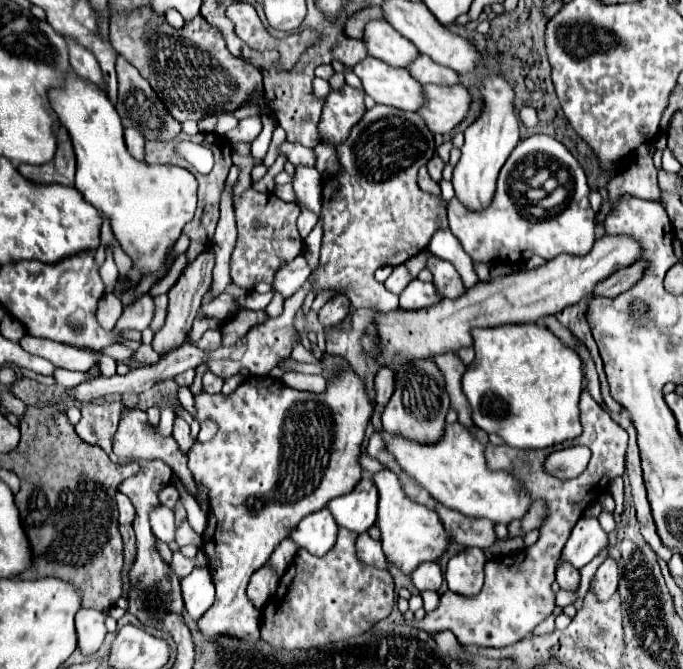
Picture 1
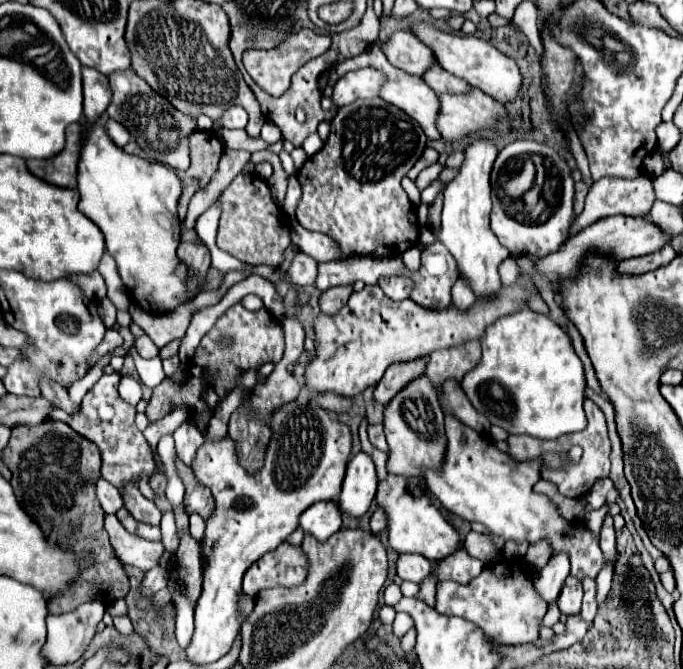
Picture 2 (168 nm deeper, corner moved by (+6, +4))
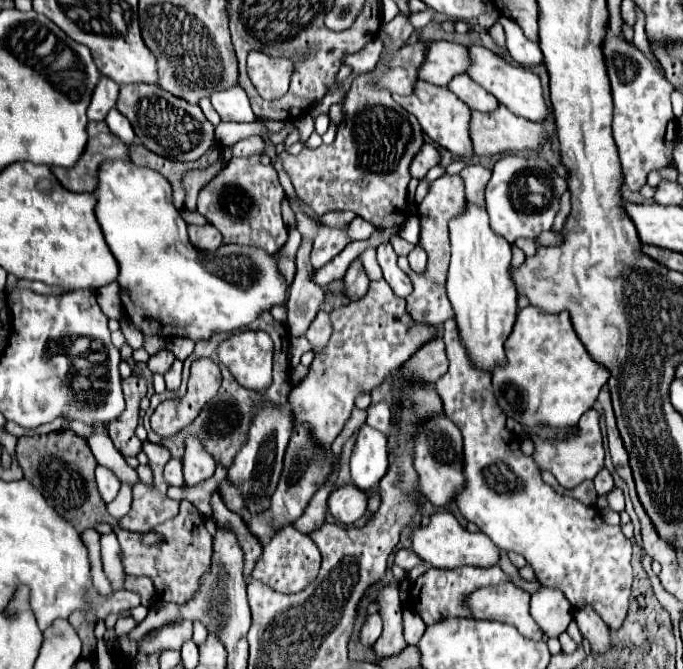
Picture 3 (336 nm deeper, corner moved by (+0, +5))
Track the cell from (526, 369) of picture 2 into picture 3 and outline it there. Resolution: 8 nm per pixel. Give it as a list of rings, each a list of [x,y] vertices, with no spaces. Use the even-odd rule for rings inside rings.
[[[528,305],[518,311],[516,325],[506,341],[506,357],[508,365],[496,367],[492,371],[492,383],[494,383],[494,393],[498,399],[498,405],[506,413],[506,417],[514,417],[522,425],[534,427],[534,425],[550,425],[550,427],[570,427],[576,425],[578,419],[594,405],[600,387],[608,381],[610,371],[596,363],[582,341],[578,339],[570,317],[566,311],[544,315],[540,309]]]

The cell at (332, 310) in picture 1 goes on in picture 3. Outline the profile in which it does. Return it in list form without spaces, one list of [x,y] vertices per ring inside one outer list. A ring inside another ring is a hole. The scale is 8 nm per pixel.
[[[354,259],[354,261],[350,263],[350,267],[348,267],[346,275],[344,275],[344,283],[346,283],[348,293],[350,293],[350,297],[352,297],[354,301],[360,299],[360,297],[368,291],[368,283],[370,283],[370,279],[366,277],[360,259]]]

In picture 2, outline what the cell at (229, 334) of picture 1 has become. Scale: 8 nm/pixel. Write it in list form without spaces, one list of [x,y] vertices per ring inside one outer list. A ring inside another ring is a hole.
[[[242,304],[230,306],[214,324],[214,328],[202,338],[190,364],[190,372],[186,382],[179,382],[166,377],[161,384],[153,389],[152,397],[146,408],[149,423],[154,423],[166,416],[176,406],[184,404],[190,418],[204,432],[206,422],[212,418],[214,408],[222,402],[224,394],[234,388],[234,378],[248,368],[260,368],[266,362],[278,362],[284,354],[284,330],[280,330],[280,320],[260,308],[256,312],[246,310]],[[218,342],[226,342],[220,344]]]

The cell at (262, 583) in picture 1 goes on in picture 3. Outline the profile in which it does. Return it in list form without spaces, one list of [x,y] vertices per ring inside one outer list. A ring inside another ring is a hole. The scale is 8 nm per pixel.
[[[286,525],[278,529],[278,533],[264,545],[264,553],[252,573],[252,579],[258,579],[280,593],[298,593],[308,587],[320,569],[320,551],[308,535],[302,535],[294,525]]]

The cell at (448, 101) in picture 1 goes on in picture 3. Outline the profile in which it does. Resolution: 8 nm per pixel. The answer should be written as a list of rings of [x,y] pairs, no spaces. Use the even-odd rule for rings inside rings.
[[[500,105],[492,113],[472,111],[470,137],[472,137],[472,143],[474,143],[476,155],[498,155],[498,153],[520,153],[520,151],[540,153],[542,147],[548,141],[546,131],[540,123],[532,123],[532,121],[524,121],[524,117],[516,117],[504,105]]]

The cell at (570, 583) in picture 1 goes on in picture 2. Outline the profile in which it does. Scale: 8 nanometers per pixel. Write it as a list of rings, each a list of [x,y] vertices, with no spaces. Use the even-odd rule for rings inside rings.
[[[568,576],[564,582],[564,590],[560,592],[560,598],[558,598],[560,612],[566,616],[578,614],[580,604],[582,604],[582,582],[578,578]]]

